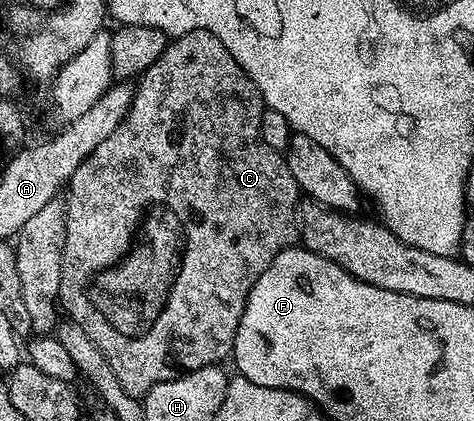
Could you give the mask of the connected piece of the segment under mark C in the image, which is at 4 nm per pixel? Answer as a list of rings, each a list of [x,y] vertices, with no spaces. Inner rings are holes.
[[[196,30],[183,36],[173,37],[167,43],[164,54],[160,54],[160,58],[156,58],[156,62],[152,62],[150,69],[142,73],[137,81],[134,89],[134,101],[128,110],[128,114],[120,122],[120,126],[116,126],[116,130],[112,130],[112,134],[108,134],[108,138],[104,138],[104,142],[100,142],[100,146],[96,146],[96,150],[92,150],[92,154],[88,154],[88,158],[84,158],[84,162],[80,162],[80,166],[70,176],[68,181],[70,193],[64,196],[67,236],[64,238],[63,266],[60,274],[58,298],[61,307],[63,309],[66,307],[65,315],[80,326],[84,326],[84,334],[88,334],[88,338],[92,338],[92,342],[96,342],[96,346],[100,346],[104,358],[108,358],[108,366],[112,366],[112,370],[116,370],[116,378],[120,378],[120,386],[124,386],[124,390],[128,390],[128,394],[141,398],[146,395],[148,390],[152,390],[152,386],[156,386],[160,382],[168,382],[184,372],[221,365],[222,359],[225,356],[227,359],[233,353],[236,330],[240,326],[240,318],[244,314],[246,299],[256,282],[256,278],[260,278],[260,274],[264,274],[264,270],[268,270],[268,266],[272,262],[272,258],[276,258],[276,254],[280,254],[285,248],[293,248],[299,243],[300,199],[298,200],[298,196],[300,197],[300,189],[296,178],[292,178],[292,170],[288,170],[285,155],[272,150],[272,146],[268,146],[268,142],[264,142],[264,138],[260,138],[260,118],[263,111],[262,95],[256,86],[256,82],[252,82],[252,78],[248,78],[248,74],[242,69],[240,62],[236,62],[236,58],[232,58],[232,54],[228,54],[228,46],[224,46],[224,42],[220,42],[220,38],[216,38],[216,34]]]

